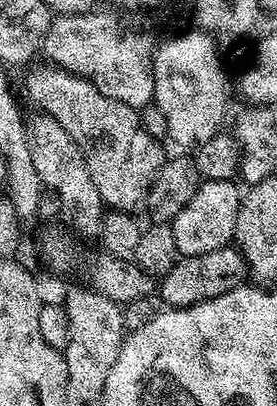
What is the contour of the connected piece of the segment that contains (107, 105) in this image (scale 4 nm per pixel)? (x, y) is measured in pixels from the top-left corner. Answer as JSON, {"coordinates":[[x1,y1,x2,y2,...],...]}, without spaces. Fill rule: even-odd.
{"coordinates":[[53,65,38,66,31,66,25,72,26,95,31,105,41,114,60,121,64,133,76,141,103,204,112,211,137,212,137,207,139,210,150,198,150,191,168,158,167,152,162,152,162,143,145,131,139,108,104,97,96,85,71,71]]}

